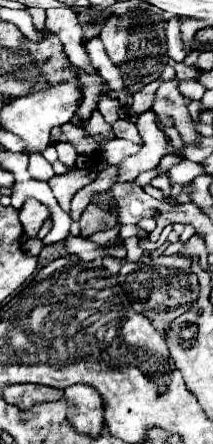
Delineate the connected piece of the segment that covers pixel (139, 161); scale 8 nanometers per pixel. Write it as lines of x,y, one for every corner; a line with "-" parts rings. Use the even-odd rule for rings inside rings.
152,109
138,115
136,127
138,127
140,137
144,139
144,145
142,145
142,149
136,155
126,157
118,165
122,183
136,179
138,173
142,173
142,171
154,169
160,163
160,157
164,157
168,153
176,153
174,147
164,139
162,131
154,123
156,123
156,113

